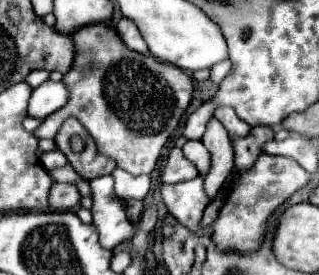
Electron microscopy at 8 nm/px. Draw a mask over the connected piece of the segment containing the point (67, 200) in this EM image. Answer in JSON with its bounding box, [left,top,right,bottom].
[49,182,81,210]

